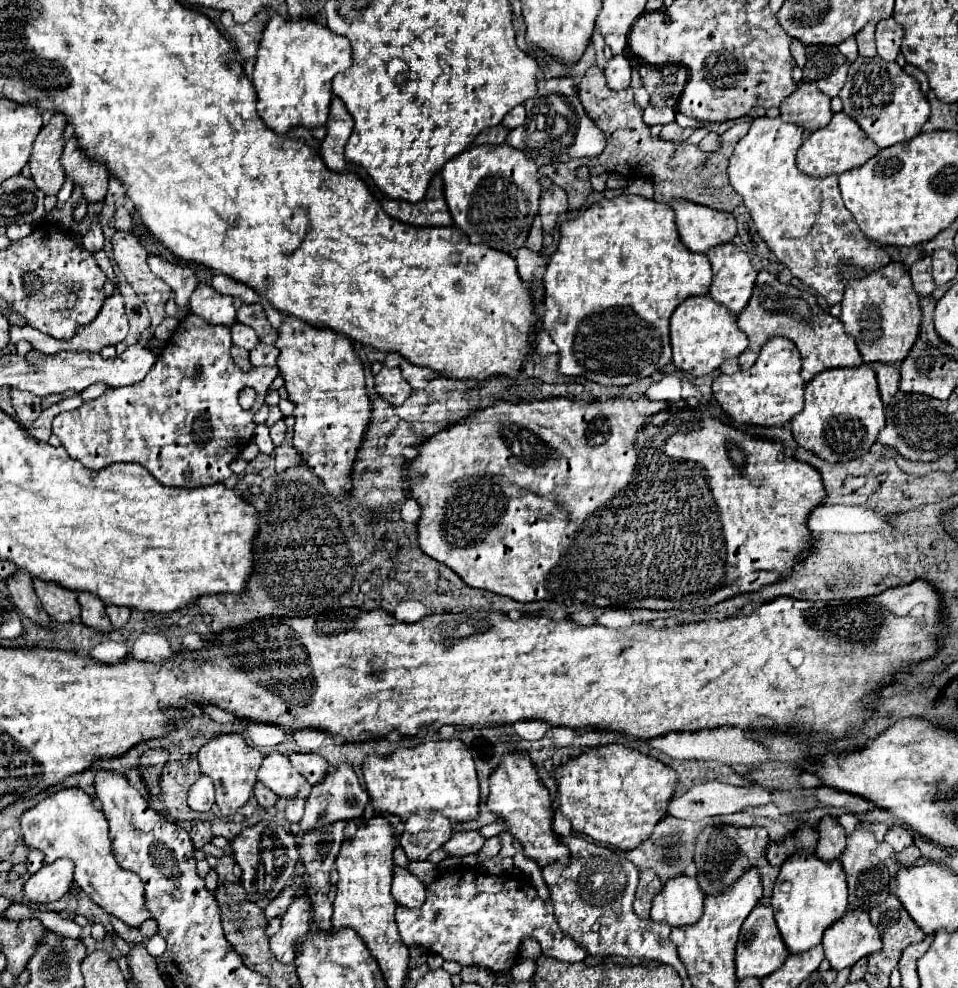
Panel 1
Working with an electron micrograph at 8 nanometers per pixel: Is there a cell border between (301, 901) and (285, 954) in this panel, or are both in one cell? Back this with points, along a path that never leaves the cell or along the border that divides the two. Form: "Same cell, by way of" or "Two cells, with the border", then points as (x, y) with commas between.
Same cell, by way of (288, 954)

